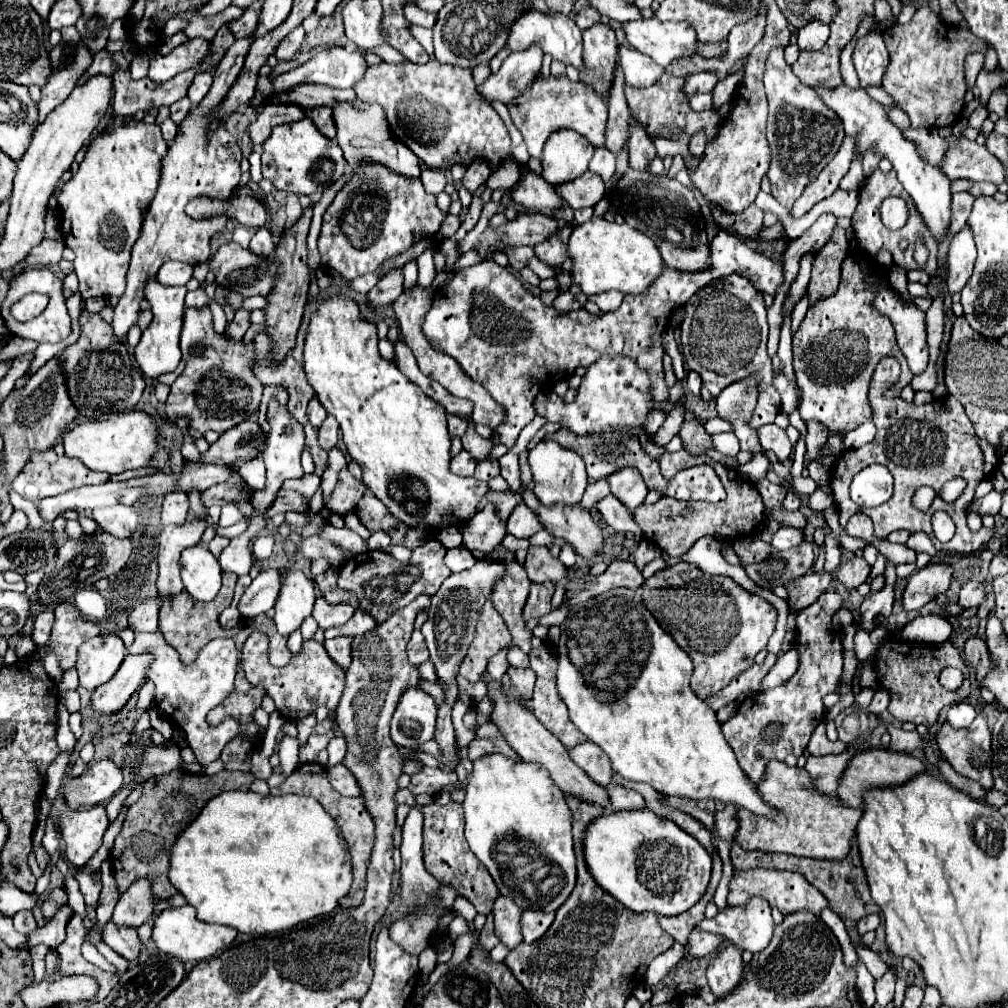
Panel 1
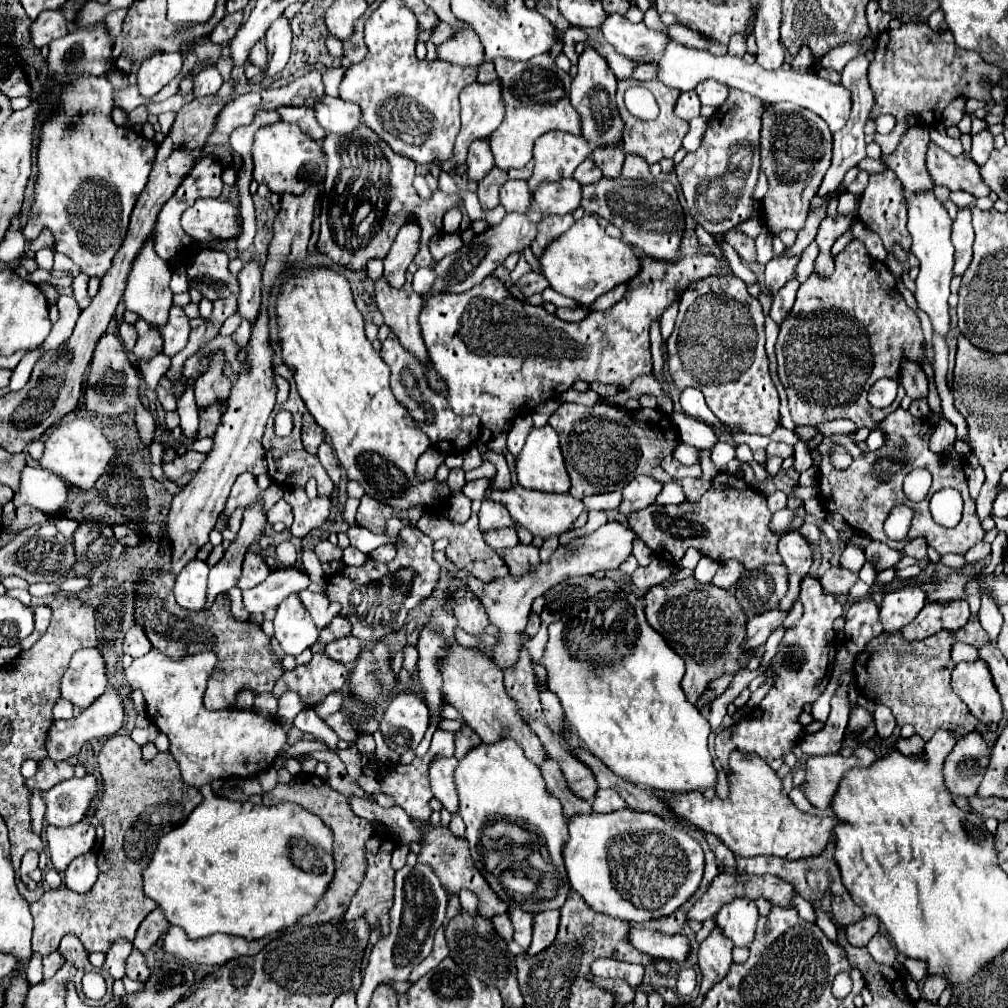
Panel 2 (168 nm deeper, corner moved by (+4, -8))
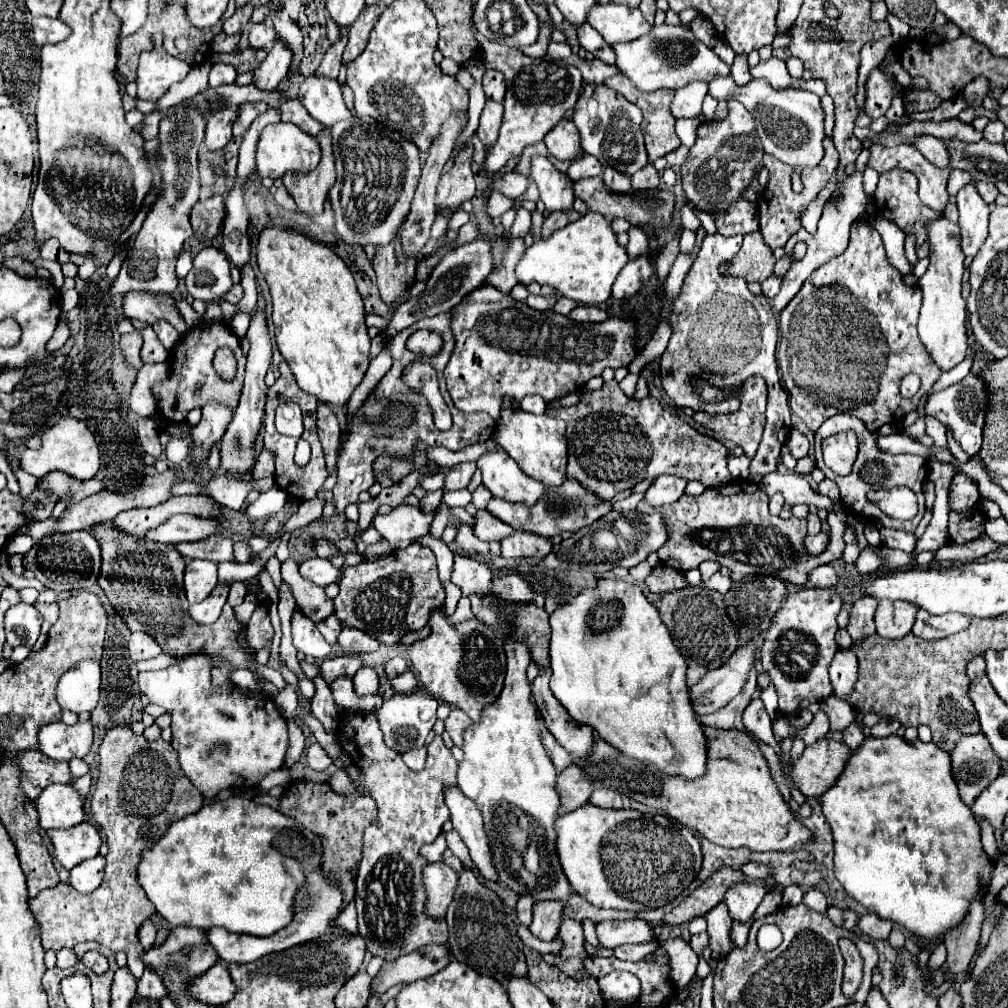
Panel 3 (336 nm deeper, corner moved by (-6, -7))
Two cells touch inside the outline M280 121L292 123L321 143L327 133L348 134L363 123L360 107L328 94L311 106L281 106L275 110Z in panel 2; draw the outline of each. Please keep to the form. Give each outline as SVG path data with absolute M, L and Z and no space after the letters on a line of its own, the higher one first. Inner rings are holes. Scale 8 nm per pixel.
M325 94L311 107L316 121L326 133L348 134L356 129L358 123L363 123L360 107L340 97Z
M281 106L275 112L278 113L280 121L298 126L304 134L316 142L321 143L325 140L327 133L316 121L314 109L311 106Z

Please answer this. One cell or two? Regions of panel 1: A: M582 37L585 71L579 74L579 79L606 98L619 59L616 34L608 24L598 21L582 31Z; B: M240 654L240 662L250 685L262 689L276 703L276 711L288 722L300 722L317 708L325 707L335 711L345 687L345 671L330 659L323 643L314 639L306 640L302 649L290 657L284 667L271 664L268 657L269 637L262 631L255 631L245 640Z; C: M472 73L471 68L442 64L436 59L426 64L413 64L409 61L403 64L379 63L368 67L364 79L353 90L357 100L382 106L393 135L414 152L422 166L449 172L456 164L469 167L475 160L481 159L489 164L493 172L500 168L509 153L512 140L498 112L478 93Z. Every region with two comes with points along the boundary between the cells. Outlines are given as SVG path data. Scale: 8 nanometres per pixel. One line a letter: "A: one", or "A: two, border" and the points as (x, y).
A: one
B: one
C: one

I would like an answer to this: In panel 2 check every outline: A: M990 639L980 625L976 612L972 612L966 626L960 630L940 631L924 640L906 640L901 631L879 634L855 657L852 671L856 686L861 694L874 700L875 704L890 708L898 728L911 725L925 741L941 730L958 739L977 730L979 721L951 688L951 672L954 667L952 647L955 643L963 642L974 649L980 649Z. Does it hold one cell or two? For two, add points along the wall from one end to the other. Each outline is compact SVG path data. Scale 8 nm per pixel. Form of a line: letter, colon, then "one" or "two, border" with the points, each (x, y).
A: one

